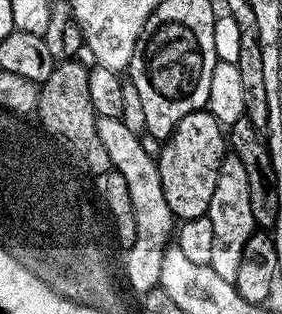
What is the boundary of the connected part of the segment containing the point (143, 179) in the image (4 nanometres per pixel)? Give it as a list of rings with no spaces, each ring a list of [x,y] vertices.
[[[104,116],[97,118],[98,134],[105,150],[109,153],[112,169],[119,172],[129,187],[129,198],[133,204],[134,218],[136,219],[137,234],[135,240],[126,249],[125,274],[136,293],[149,292],[159,282],[161,262],[170,243],[169,236],[174,233],[175,219],[169,204],[165,201],[161,185],[160,170],[156,159],[144,153],[137,137],[121,118],[111,119]]]

